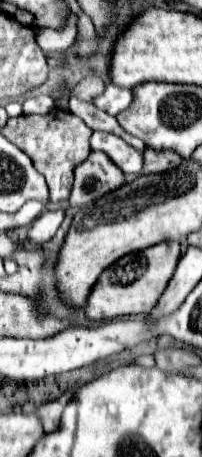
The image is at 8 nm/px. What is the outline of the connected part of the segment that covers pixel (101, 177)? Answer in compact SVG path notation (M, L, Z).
M92 151L90 157L76 167L74 189L70 195L70 207L82 207L98 197L120 189L126 183L124 173L100 151Z

